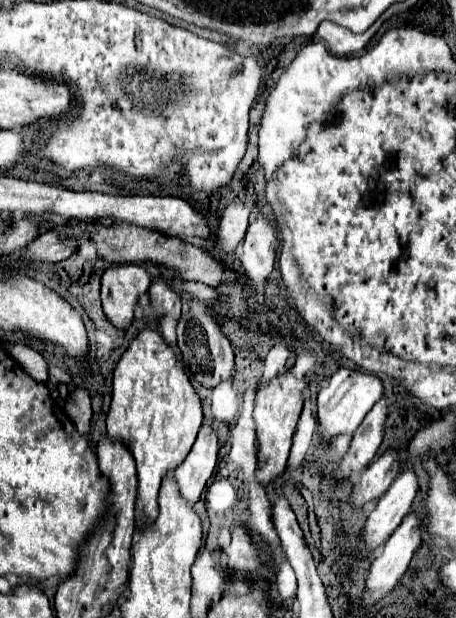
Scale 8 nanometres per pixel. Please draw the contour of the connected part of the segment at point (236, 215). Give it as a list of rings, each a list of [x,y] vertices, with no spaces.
[[[236,201],[230,203],[220,219],[220,229],[218,229],[218,239],[216,239],[216,247],[222,253],[232,253],[236,251],[240,239],[246,233],[248,227],[248,217],[250,217],[250,205],[246,201]]]

